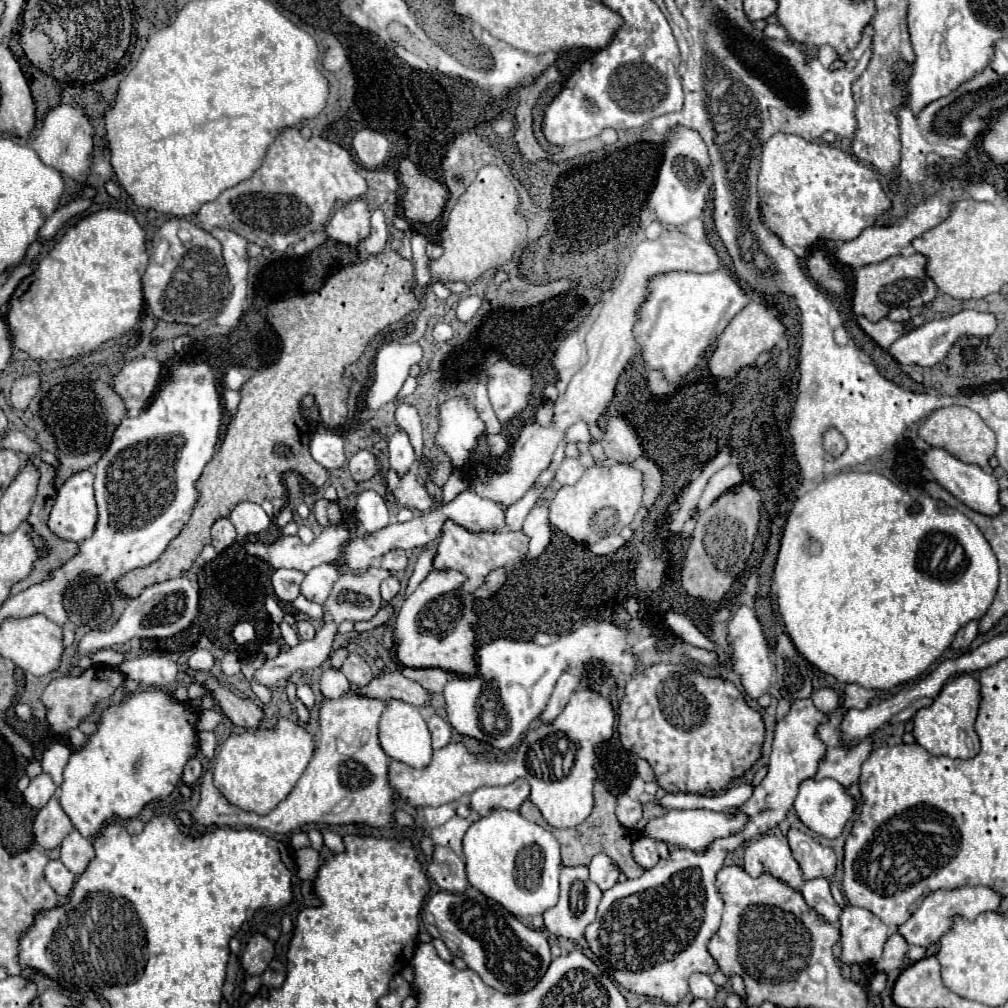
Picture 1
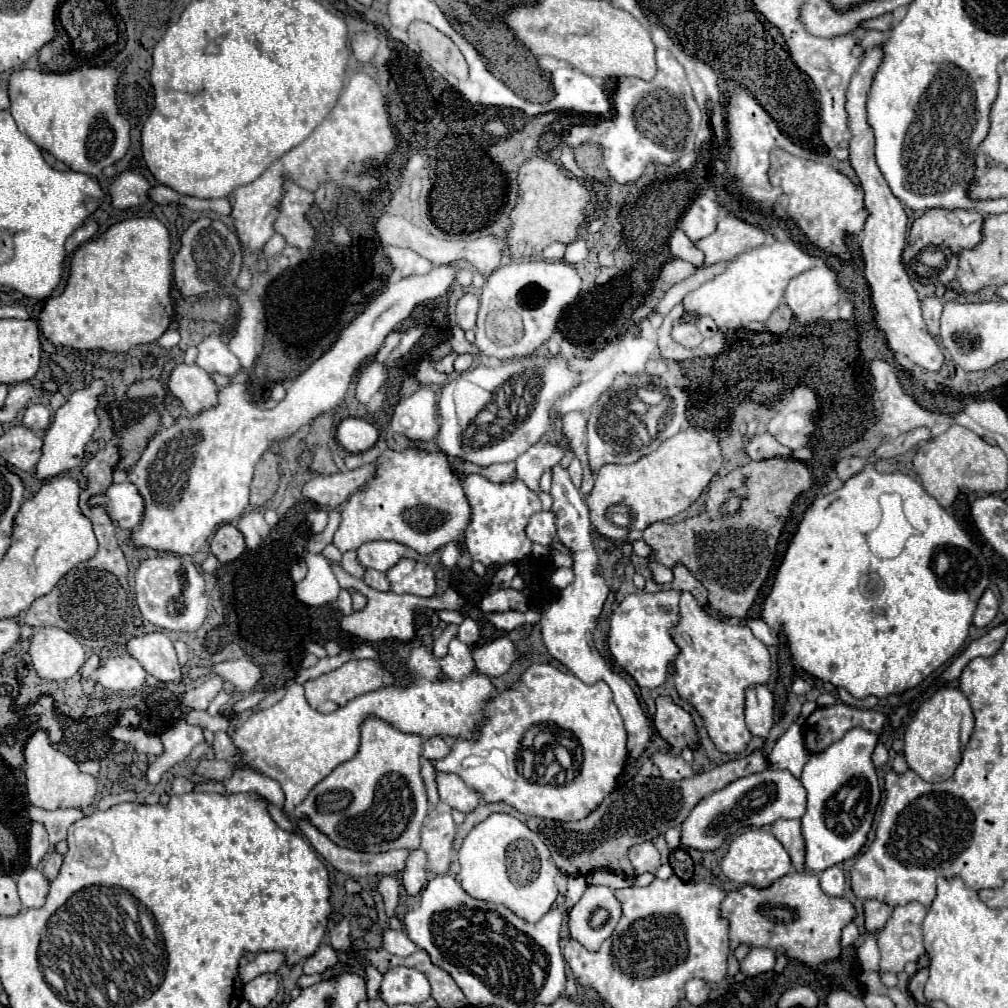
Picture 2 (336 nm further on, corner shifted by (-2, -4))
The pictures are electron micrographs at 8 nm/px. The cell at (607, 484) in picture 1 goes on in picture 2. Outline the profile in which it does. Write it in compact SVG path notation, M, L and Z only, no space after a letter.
M684 429L664 441L652 455L644 455L632 465L602 465L592 491L586 495L594 529L612 539L624 539L632 529L646 529L656 521L666 521L688 509L722 467L720 443L704 429Z

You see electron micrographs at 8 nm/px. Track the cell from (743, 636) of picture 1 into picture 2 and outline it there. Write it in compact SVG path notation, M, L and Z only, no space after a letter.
M752 685L745 691L745 720L752 735L766 737L774 725L774 695L766 685Z

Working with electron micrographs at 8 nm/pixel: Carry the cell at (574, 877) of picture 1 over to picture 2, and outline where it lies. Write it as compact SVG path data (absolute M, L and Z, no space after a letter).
M588 885L580 901L568 911L566 923L570 937L588 951L596 951L600 943L612 935L620 913L620 903L608 887Z

